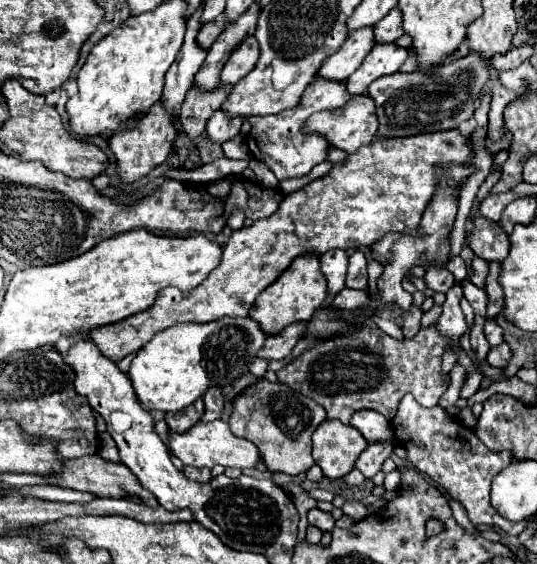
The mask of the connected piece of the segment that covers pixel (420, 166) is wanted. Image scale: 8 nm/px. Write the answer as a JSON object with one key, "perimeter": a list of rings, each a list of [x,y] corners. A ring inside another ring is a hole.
{"perimeter":[[[458,129],[438,131],[438,133],[424,133],[418,137],[398,137],[398,139],[386,139],[386,137],[374,137],[370,145],[364,145],[358,149],[358,153],[348,155],[342,163],[332,165],[330,173],[324,177],[304,185],[302,189],[286,195],[286,201],[278,205],[276,213],[272,213],[266,219],[254,221],[250,227],[242,227],[232,233],[224,247],[222,263],[204,279],[200,287],[196,287],[188,297],[184,297],[178,289],[166,287],[160,291],[160,297],[156,299],[154,307],[148,311],[136,313],[134,317],[128,317],[126,321],[120,321],[118,325],[106,325],[102,329],[90,331],[90,339],[98,345],[104,357],[118,363],[130,353],[136,353],[146,345],[154,333],[164,331],[172,327],[174,323],[210,323],[218,321],[222,317],[248,317],[248,311],[258,297],[260,291],[264,291],[272,281],[276,281],[290,263],[300,255],[322,255],[330,249],[356,249],[356,247],[372,247],[382,239],[386,233],[410,233],[418,235],[420,219],[430,203],[436,185],[438,175],[442,173],[436,163],[468,163],[472,159],[472,149],[468,147],[468,139]]]}

